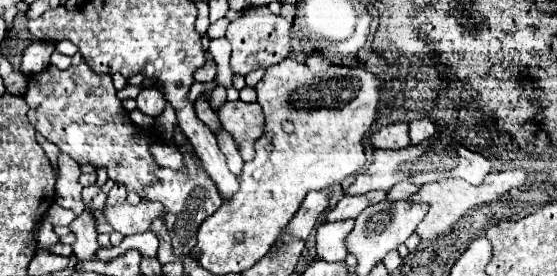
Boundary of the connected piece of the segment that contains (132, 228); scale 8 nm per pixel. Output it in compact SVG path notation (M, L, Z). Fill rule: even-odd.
M122 203L122 205L104 205L104 219L106 223L122 233L122 235L134 235L144 233L150 229L150 221L156 217L164 217L164 207L160 203L144 203L138 205Z

